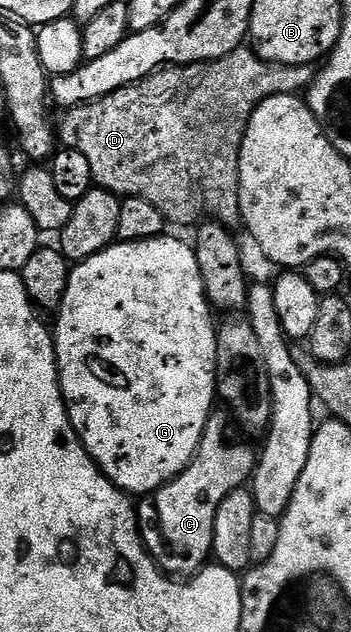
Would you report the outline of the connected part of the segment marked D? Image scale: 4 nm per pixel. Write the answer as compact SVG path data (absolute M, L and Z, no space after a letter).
M240 47L234 49L229 55L225 55L216 61L200 61L194 65L177 65L174 67L164 67L158 73L139 81L136 85L126 85L123 89L113 91L104 97L98 97L96 101L88 101L86 105L77 105L73 109L68 109L62 115L63 126L58 126L57 137L66 148L79 149L85 159L89 159L89 171L93 171L93 182L100 189L108 189L110 193L115 193L121 199L124 197L136 197L145 199L161 211L161 215L172 226L191 225L202 222L204 219L214 219L224 227L231 227L231 224L240 220L239 216L239 156L241 147L245 139L245 130L253 111L267 97L277 95L302 94L311 88L311 82L315 80L317 69L315 65L278 65L261 60L255 54L255 50L250 47Z

